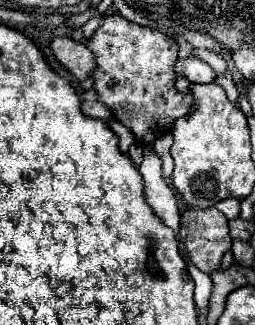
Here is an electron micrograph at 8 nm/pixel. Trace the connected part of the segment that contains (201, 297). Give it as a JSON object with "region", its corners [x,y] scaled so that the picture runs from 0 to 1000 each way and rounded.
{"region":[[[741,809],[741,840],[749,840],[749,858],[765,865],[765,938],[780,951],[812,951],[827,902],[835,902],[835,865],[820,846],[773,834],[765,815],[749,809]]]}

